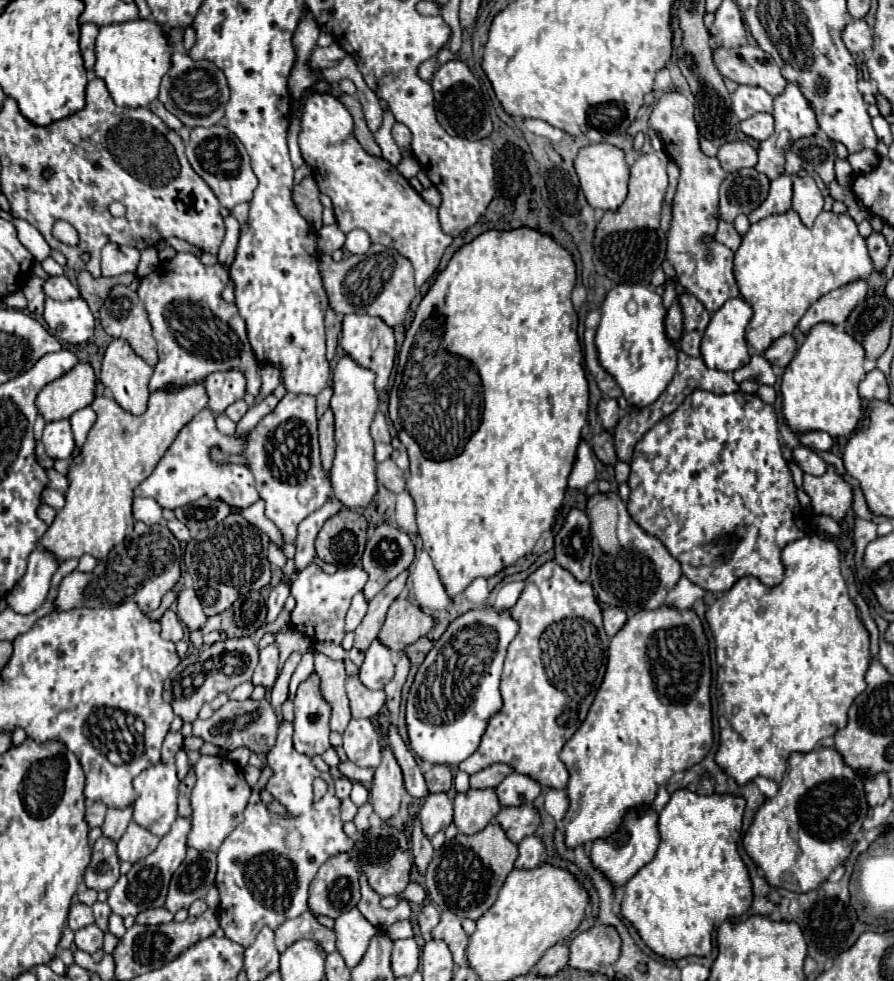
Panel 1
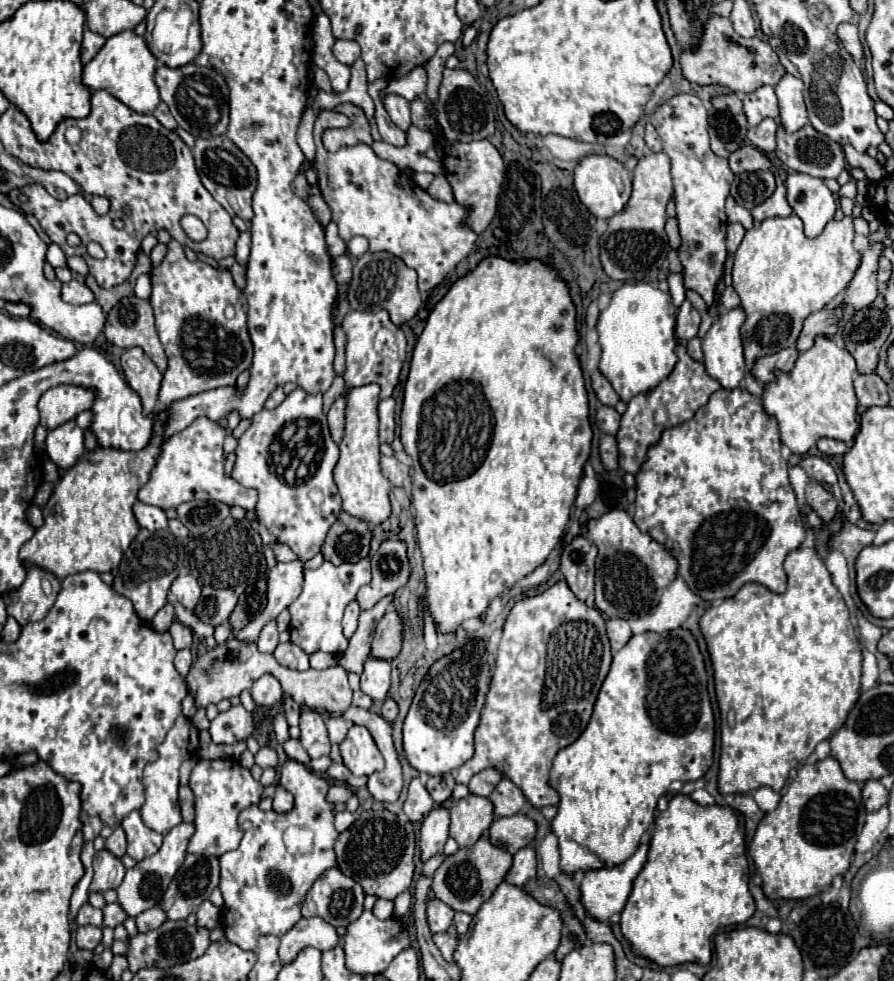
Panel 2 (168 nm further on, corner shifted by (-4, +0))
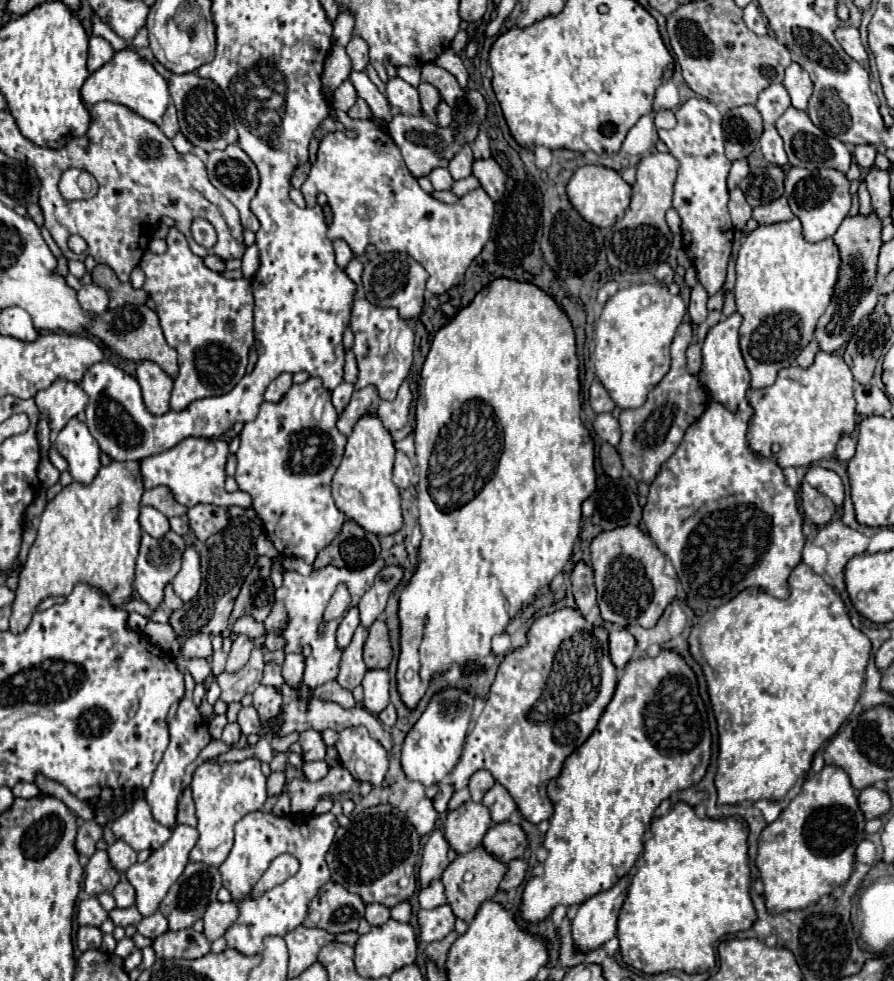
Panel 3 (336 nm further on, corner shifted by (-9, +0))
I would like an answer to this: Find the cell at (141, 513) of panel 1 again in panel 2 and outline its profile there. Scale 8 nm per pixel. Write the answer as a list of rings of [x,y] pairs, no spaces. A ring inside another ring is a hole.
[[[137,500],[135,506],[133,506],[133,512],[135,512],[135,518],[137,518],[141,528],[161,530],[161,528],[167,526],[167,516],[157,506],[151,506],[151,504],[145,504],[145,502]]]

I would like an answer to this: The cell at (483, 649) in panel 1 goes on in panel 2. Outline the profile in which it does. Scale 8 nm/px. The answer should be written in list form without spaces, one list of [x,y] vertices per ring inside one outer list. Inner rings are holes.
[[[473,638],[465,646],[441,656],[429,668],[429,674],[423,678],[413,696],[413,704],[403,724],[403,748],[415,770],[439,776],[471,760],[475,752],[475,730],[481,722],[481,710],[485,706],[493,674],[493,664],[487,662],[487,656],[485,642]],[[471,664],[477,668],[471,668]]]

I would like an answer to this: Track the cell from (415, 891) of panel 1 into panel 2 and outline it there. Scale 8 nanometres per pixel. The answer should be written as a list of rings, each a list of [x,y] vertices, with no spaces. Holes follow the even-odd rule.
[[[403,892],[399,894],[395,900],[395,916],[405,916],[411,910],[411,892]]]

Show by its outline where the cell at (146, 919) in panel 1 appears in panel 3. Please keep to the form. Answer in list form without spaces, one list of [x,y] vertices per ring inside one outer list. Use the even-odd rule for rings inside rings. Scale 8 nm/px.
[[[154,912],[152,916],[148,916],[148,918],[142,918],[142,922],[136,926],[138,928],[138,932],[142,934],[142,936],[148,936],[148,938],[158,938],[158,936],[162,936],[166,930],[168,930],[168,920],[160,914],[160,912]]]

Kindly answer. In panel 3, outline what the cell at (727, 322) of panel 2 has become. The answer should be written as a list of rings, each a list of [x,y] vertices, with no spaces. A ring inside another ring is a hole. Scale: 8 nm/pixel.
[[[732,314],[724,320],[720,320],[714,328],[710,328],[704,344],[702,344],[702,368],[698,372],[698,378],[702,386],[708,390],[710,400],[720,402],[728,410],[736,412],[740,402],[746,400],[746,392],[750,388],[750,374],[748,368],[744,366],[744,358],[740,354],[738,346],[738,328],[742,324],[740,314]]]

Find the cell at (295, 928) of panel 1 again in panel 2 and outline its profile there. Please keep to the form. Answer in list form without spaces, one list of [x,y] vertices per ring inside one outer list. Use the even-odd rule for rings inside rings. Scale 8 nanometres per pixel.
[[[301,918],[285,936],[281,936],[279,958],[283,964],[291,962],[295,954],[307,946],[313,946],[321,952],[331,950],[339,944],[339,934],[335,926],[325,922],[323,918]]]

